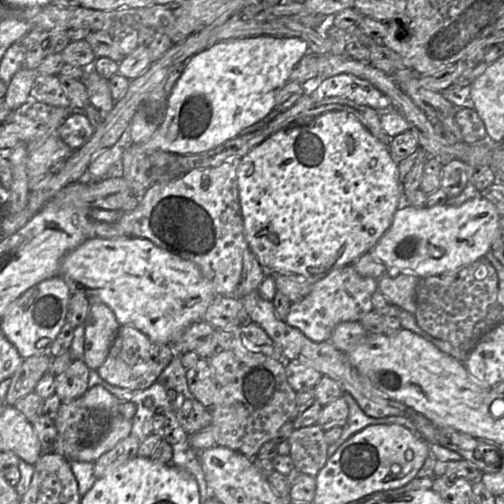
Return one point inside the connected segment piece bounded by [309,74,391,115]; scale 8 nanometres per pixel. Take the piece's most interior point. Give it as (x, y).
(360, 91)

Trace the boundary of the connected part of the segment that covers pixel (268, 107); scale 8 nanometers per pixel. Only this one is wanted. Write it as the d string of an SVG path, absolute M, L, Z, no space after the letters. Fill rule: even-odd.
M258 35L223 40L195 54L188 60L167 98L158 130L147 141L130 145L131 153L150 155L155 151L165 151L180 155L201 154L235 138L275 108L277 95L289 81L293 68L307 53L308 45L301 38Z

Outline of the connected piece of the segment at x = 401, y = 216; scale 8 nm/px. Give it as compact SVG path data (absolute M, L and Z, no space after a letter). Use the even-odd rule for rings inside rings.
M480 196L470 199L460 206L437 205L414 208L401 205L394 214L390 227L371 252L386 265L388 270L398 269L401 273L409 273L419 279L452 273L485 257L491 250L500 217L496 207L489 200Z

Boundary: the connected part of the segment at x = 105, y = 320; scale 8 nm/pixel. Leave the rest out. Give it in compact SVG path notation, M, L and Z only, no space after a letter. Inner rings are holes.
M91 300L85 320L83 360L89 369L98 369L106 360L120 324L113 311L99 300Z

